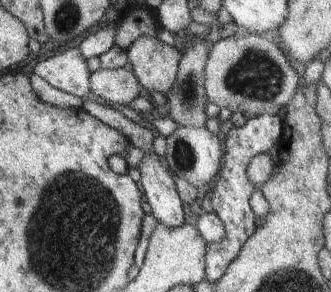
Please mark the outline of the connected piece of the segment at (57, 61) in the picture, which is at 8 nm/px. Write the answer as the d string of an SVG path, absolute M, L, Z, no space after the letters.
M76 47L58 49L55 55L38 62L33 73L46 80L50 86L83 100L90 94L92 73L88 68L88 60Z

